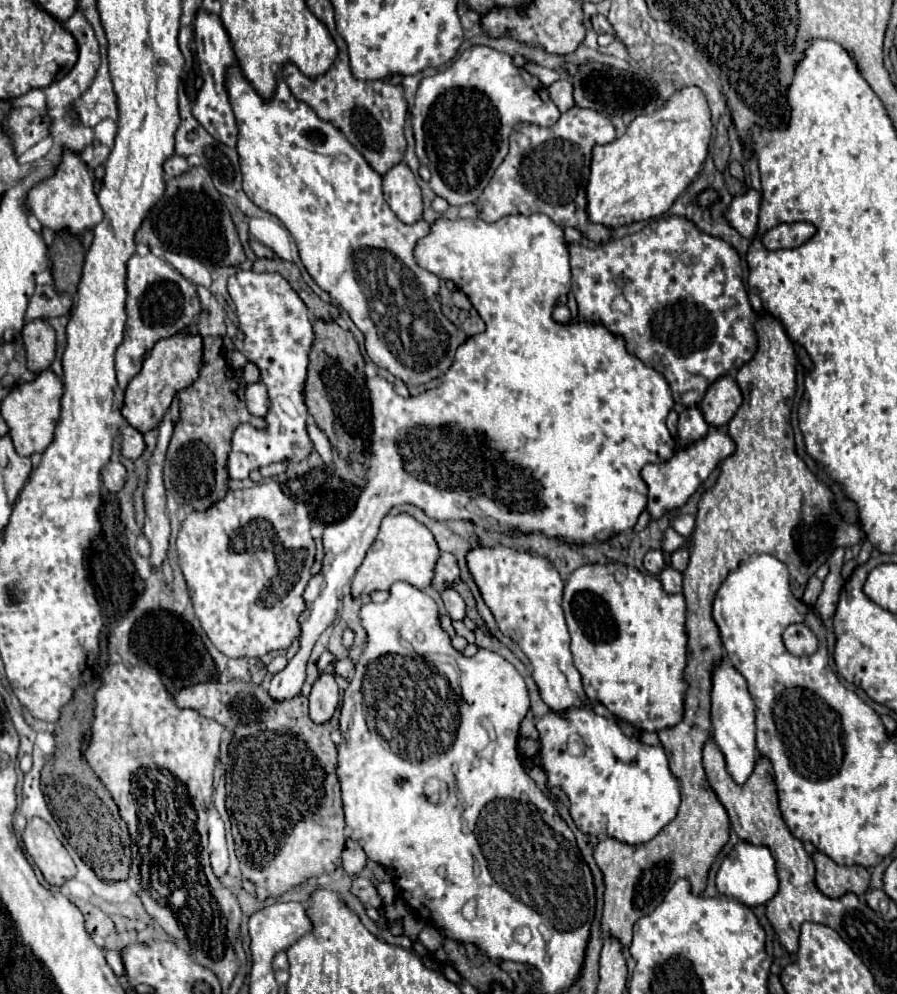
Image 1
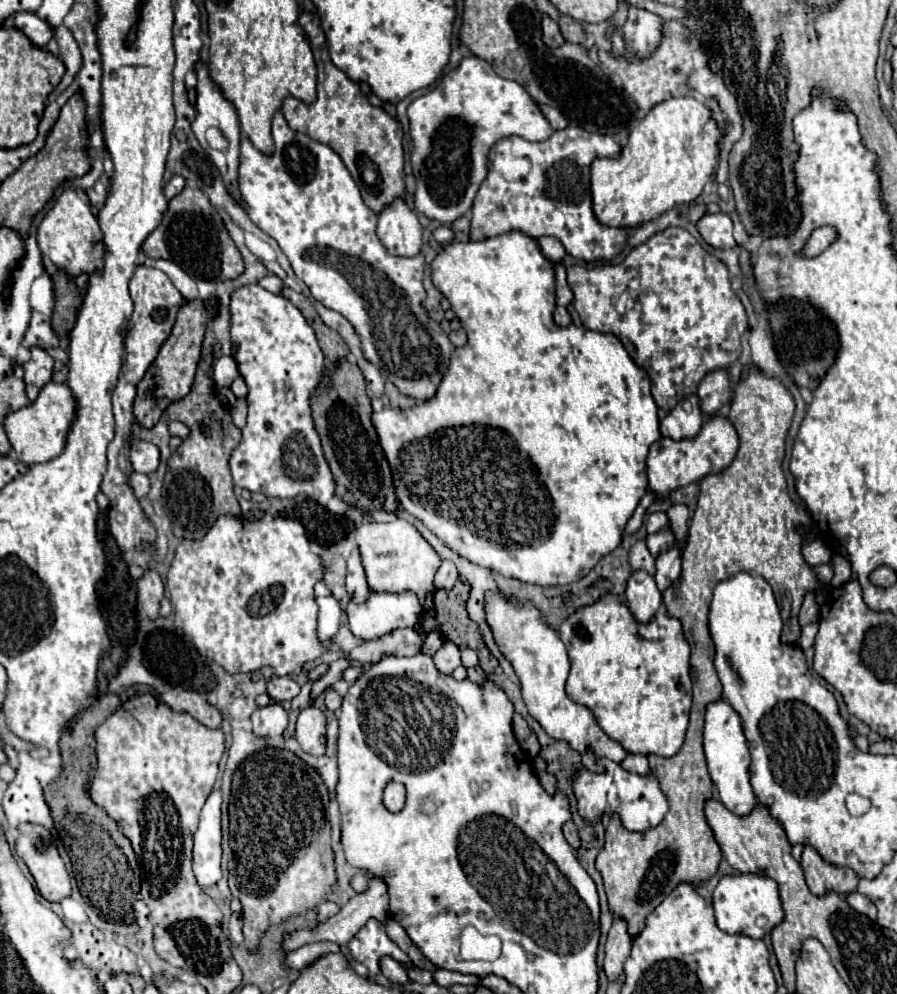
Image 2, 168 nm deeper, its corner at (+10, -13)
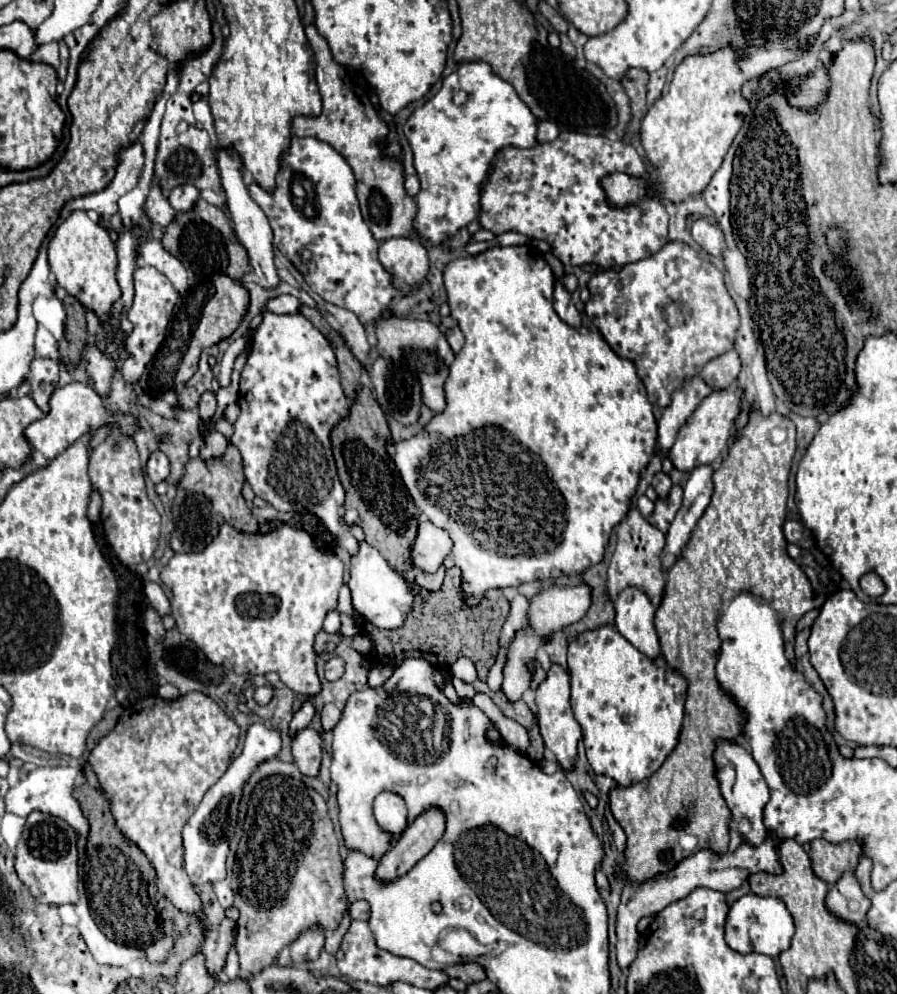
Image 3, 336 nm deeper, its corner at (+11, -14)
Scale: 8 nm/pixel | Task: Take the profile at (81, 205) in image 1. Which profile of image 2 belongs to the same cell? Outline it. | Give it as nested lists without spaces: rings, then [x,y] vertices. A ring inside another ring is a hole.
[[[71,188],[61,192],[61,196],[53,202],[37,228],[37,244],[41,252],[47,254],[55,266],[63,268],[71,276],[77,276],[79,272],[91,274],[103,268],[103,246],[99,244],[99,240],[101,228],[91,212],[87,198]]]

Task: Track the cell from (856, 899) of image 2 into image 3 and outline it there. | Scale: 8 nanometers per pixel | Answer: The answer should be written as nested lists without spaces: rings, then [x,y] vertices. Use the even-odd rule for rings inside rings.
[[[846,871],[828,891],[824,899],[828,911],[836,915],[836,919],[860,925],[870,909],[870,901],[860,889],[860,883],[854,875],[854,871]]]

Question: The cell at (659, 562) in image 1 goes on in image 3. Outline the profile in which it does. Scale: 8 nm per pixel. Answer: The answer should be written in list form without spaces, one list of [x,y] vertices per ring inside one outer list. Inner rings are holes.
[[[636,587],[624,589],[614,603],[616,619],[614,627],[620,631],[624,639],[628,639],[634,647],[646,653],[650,659],[660,657],[658,635],[654,629],[654,613],[650,599]]]

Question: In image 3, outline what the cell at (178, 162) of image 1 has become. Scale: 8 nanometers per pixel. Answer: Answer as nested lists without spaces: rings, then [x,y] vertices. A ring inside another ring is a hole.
[[[194,185],[176,187],[176,189],[170,193],[170,197],[168,197],[170,205],[172,205],[178,213],[188,213],[188,211],[192,211],[198,199],[200,199],[200,191],[198,191]]]

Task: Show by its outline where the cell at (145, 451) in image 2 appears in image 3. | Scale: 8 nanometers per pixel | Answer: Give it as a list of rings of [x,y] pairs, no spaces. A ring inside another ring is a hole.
[[[156,451],[150,455],[148,459],[148,465],[146,465],[146,471],[148,471],[148,477],[152,483],[160,483],[168,477],[170,473],[170,461],[168,457],[162,453],[162,451]]]

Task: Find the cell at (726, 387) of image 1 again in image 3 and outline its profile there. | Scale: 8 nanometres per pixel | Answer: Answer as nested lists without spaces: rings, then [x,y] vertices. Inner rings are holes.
[[[730,349],[724,355],[718,355],[716,359],[710,359],[706,363],[706,367],[702,369],[702,379],[712,389],[726,389],[736,381],[740,367],[742,363],[740,363],[736,349]]]

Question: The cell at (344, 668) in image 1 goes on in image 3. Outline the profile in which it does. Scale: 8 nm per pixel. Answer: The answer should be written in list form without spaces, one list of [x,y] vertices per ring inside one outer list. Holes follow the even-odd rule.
[[[334,703],[324,705],[324,709],[322,709],[322,729],[332,731],[336,727],[336,723],[340,721],[340,717],[342,717],[342,709],[338,705],[334,705]]]

